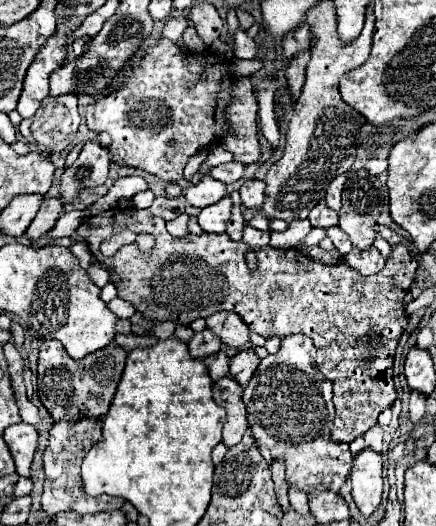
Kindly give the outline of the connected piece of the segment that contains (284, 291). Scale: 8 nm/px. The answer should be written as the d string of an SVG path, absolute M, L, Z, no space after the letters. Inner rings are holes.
M116 207L107 210L104 214L100 214L100 216L90 216L90 218L86 218L86 220L78 226L78 236L82 236L82 238L88 242L90 250L92 250L92 252L94 252L94 254L96 254L96 256L98 256L98 258L108 266L108 268L114 270L114 274L110 276L110 282L116 284L116 288L118 288L118 296L120 296L120 298L132 302L132 304L138 308L140 314L144 314L148 320L154 320L154 322L172 320L172 322L176 322L176 324L190 324L192 320L196 320L196 318L200 318L200 316L206 318L208 314L214 314L214 312L220 312L220 310L232 310L232 312L236 312L236 314L242 316L242 320L250 326L252 332L256 332L256 334L260 334L260 336L264 336L264 338L270 338L270 336L286 338L288 334L306 334L306 336L312 338L314 346L318 348L318 370L320 370L320 372L322 372L322 374L332 382L332 384L334 384L334 406L336 406L336 418L334 418L334 428L332 428L332 440L334 440L334 442L352 442L356 436L368 432L368 430L376 424L378 414L380 414L384 408L388 408L388 406L396 400L396 388L394 388L394 380L392 380L392 378L394 378L394 376L392 376L392 360L394 360L396 344L398 344L398 340L400 340L400 336L402 336L402 332L404 332L404 328L406 328L406 324L408 324L408 318L406 318L406 312L404 312L404 296L406 296L406 292L408 292L408 288L410 288L410 284L412 284L412 280L414 280L414 272L416 272L416 268L418 268L416 260L410 256L410 252L406 250L406 246L396 244L396 246L392 248L390 258L386 260L384 270L380 270L378 274L368 276L368 278L360 276L356 270L348 268L348 264L344 264L344 262L338 262L338 264L328 266L328 264L322 264L322 262L314 262L312 258L308 258L308 256L302 254L300 250L294 250L294 248L290 248L290 250L280 250L280 248L272 248L272 246L262 248L262 250L256 250L256 260L258 260L258 264L256 264L256 268L252 270L252 268L248 268L248 262L246 262L246 258L244 258L244 252L250 250L248 244L230 240L230 236L228 236L226 232L224 232L224 234L210 234L210 242L208 242L208 238L196 238L196 240L192 240L192 234L186 236L186 238L174 238L174 236L166 230L165 220L157 216L145 218L145 211L150 210L138 210L134 207L129 209ZM122 230L130 230L136 234L149 233L156 236L154 252L152 252L152 254L142 254L142 252L138 250L136 244L128 244L128 246L122 246L122 248L120 248L112 258L102 256L102 252L100 252L100 244L102 244L104 240L112 238L114 234L120 234Z

